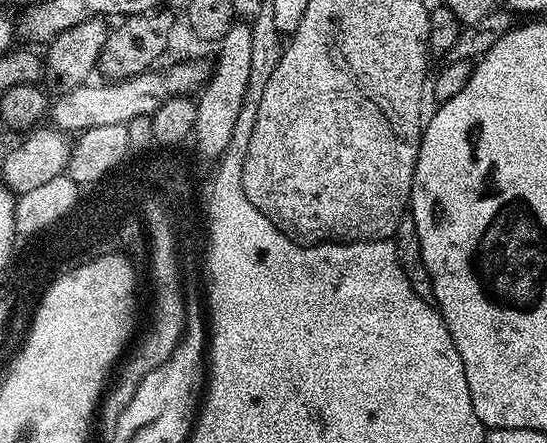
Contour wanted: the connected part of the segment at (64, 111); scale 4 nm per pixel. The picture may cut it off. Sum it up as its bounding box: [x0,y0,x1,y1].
[49,61,209,135]

